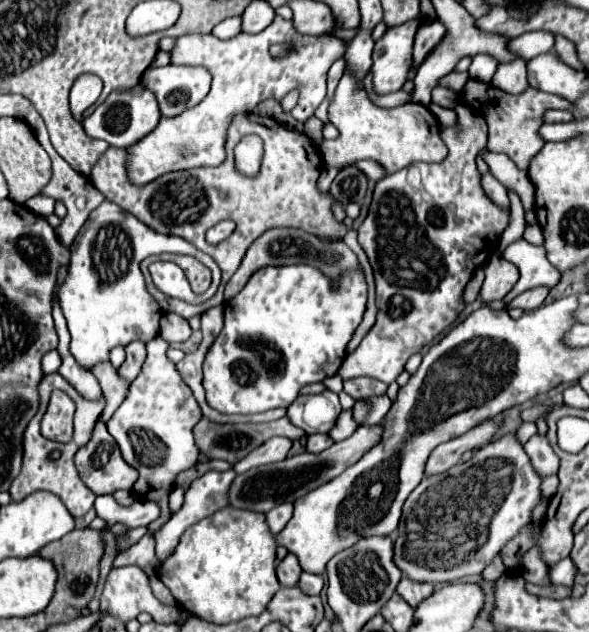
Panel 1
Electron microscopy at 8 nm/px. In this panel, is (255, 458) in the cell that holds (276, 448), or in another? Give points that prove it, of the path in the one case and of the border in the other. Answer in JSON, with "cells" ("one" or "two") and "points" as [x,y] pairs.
{"cells":"one","points":[[266,457]]}

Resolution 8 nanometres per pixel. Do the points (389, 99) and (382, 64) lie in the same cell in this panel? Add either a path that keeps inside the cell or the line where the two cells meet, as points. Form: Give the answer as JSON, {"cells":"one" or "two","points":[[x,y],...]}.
{"cells":"two","points":[[372,68],[374,88],[377,93],[392,93],[395,91],[399,91],[399,89],[402,89]]}

